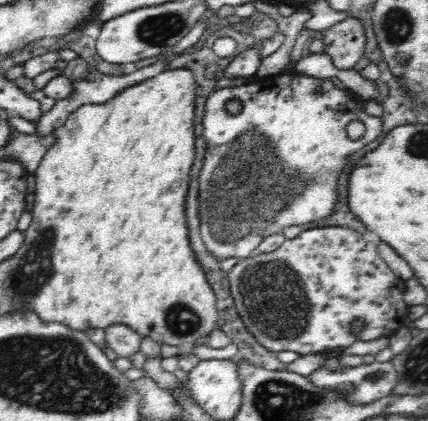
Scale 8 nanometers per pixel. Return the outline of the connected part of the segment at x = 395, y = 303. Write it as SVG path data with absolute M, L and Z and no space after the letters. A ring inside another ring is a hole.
M322 226L313 227L301 231L296 237L286 239L280 248L274 252L254 254L253 256L245 256L237 259L237 264L229 271L230 293L234 300L236 314L242 319L244 327L250 336L254 336L256 341L262 347L269 351L282 352L282 350L290 350L299 355L307 355L310 353L324 353L332 348L348 348L356 341L371 341L381 337L390 337L405 326L408 320L409 307L404 301L404 280L396 278L392 274L392 270L388 268L386 262L378 256L378 248L374 242L370 242L368 238L364 238L364 233L355 230L351 226ZM354 322L360 322L360 328L354 328Z

